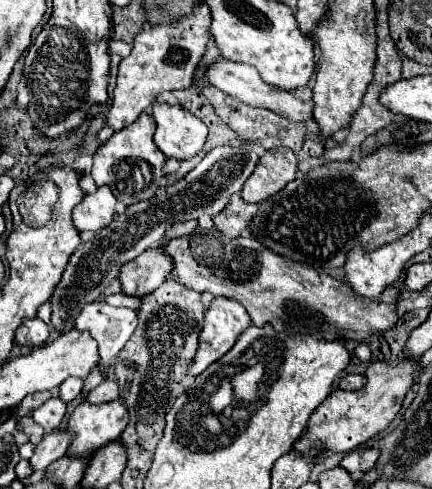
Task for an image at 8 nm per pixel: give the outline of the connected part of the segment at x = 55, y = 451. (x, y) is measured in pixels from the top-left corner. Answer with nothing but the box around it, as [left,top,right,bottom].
[29,429,73,471]

